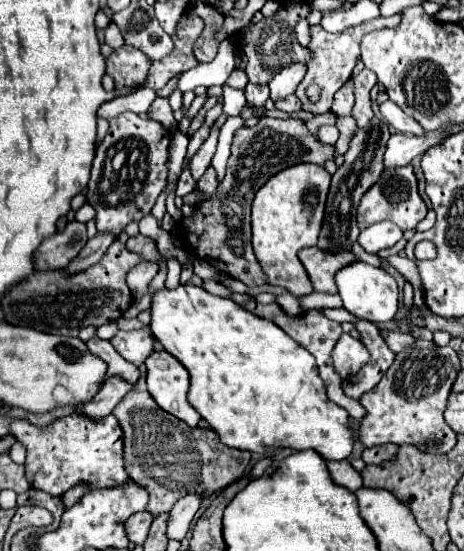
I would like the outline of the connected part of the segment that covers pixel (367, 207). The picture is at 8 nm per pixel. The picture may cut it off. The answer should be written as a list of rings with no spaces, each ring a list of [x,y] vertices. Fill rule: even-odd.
[[[406,164],[398,168],[388,168],[380,174],[376,184],[372,184],[372,188],[368,188],[368,192],[362,196],[362,202],[358,206],[358,228],[364,230],[376,222],[392,220],[402,230],[410,230],[410,228],[416,228],[416,224],[426,216],[426,212],[428,208],[418,194],[416,176],[412,172],[412,166]]]

